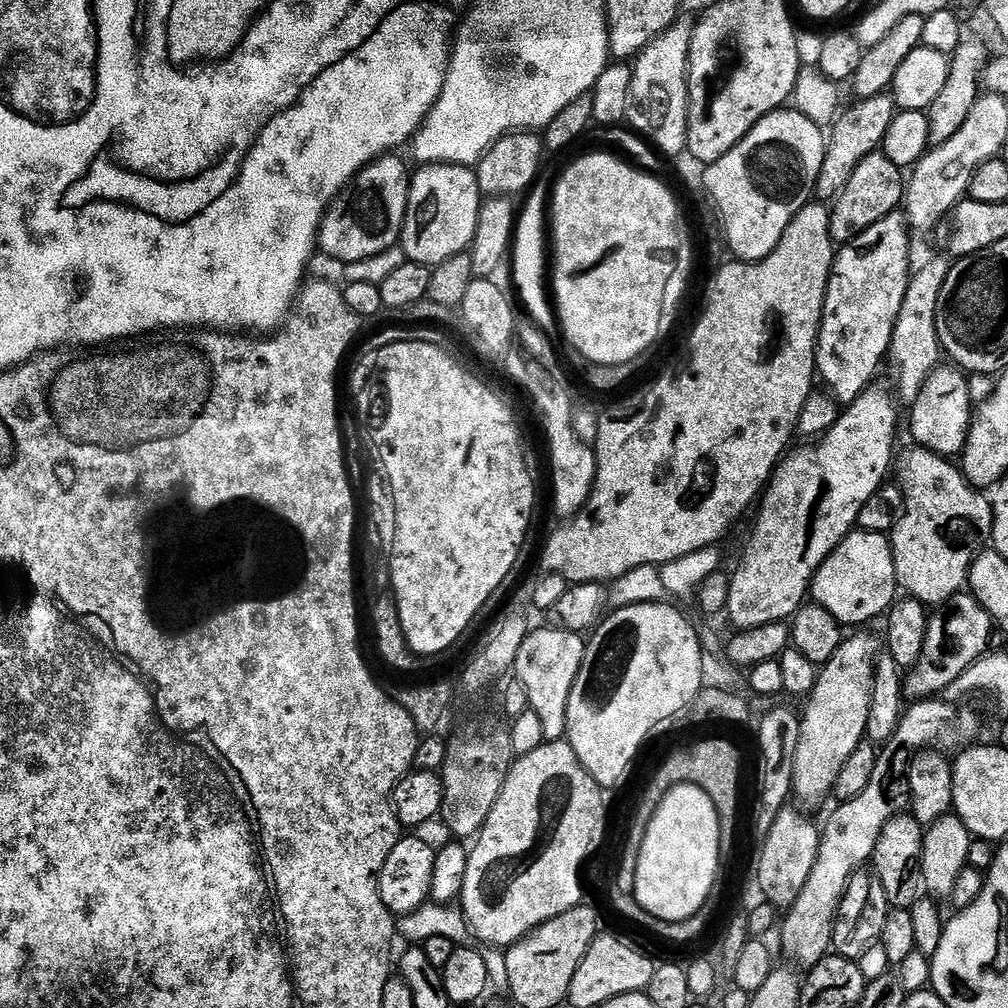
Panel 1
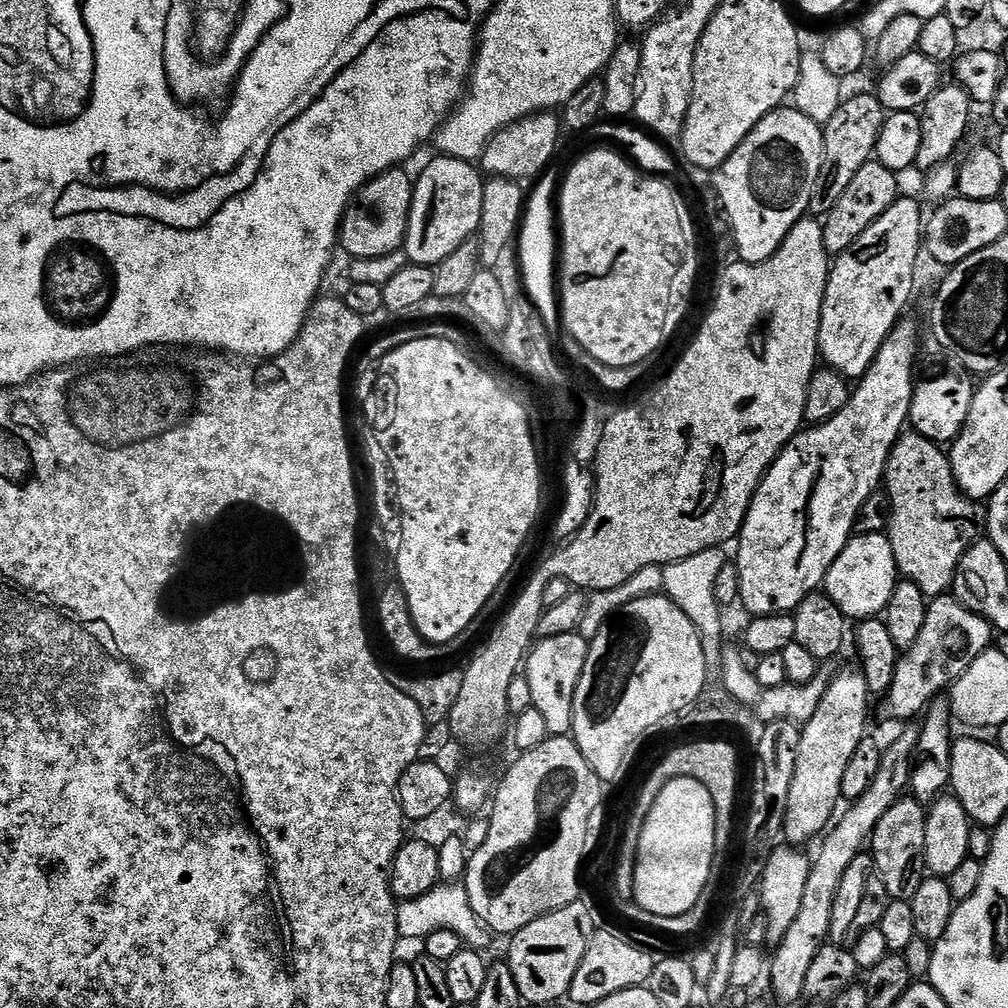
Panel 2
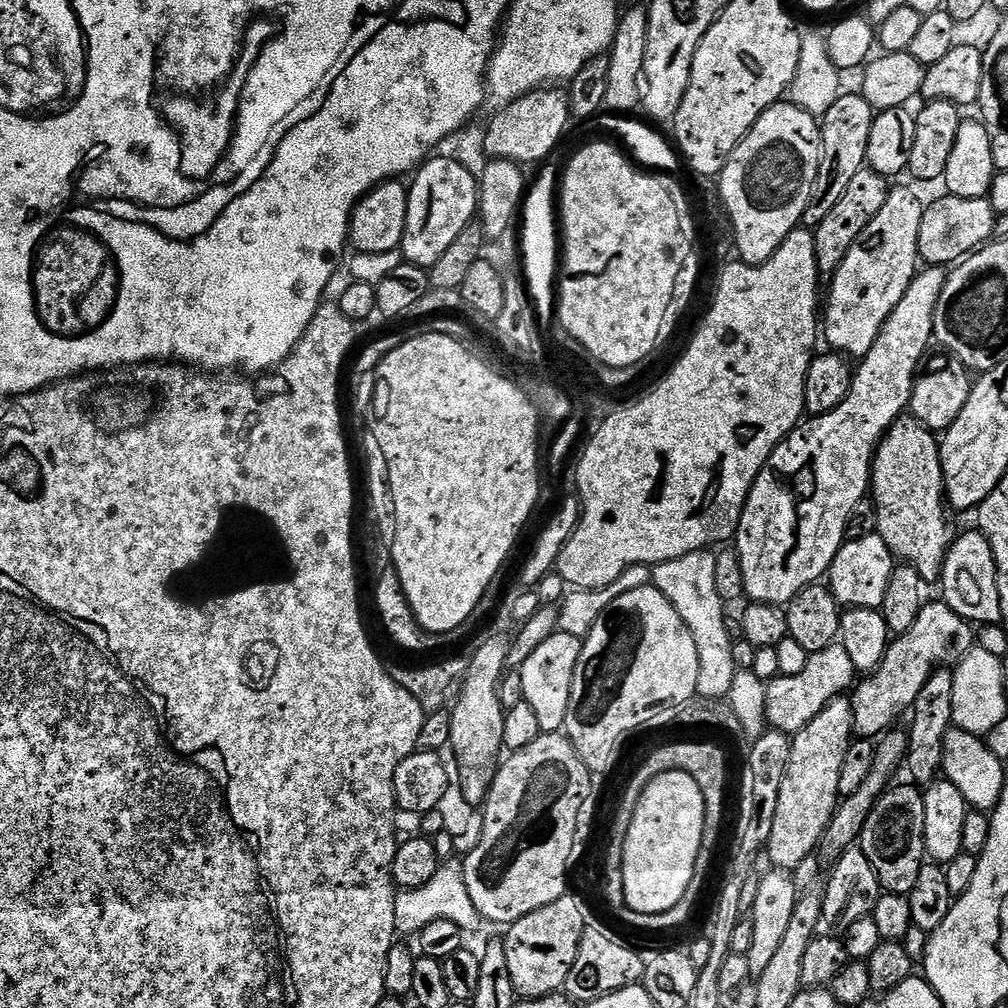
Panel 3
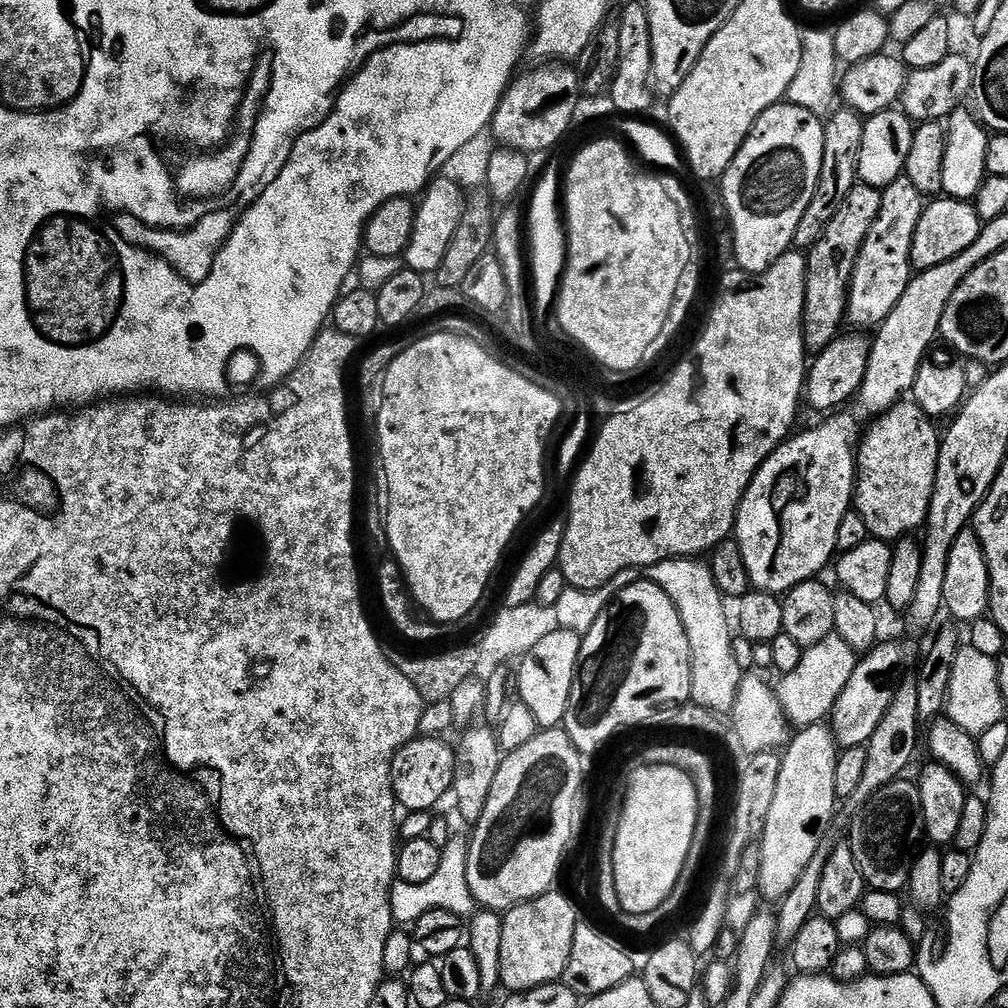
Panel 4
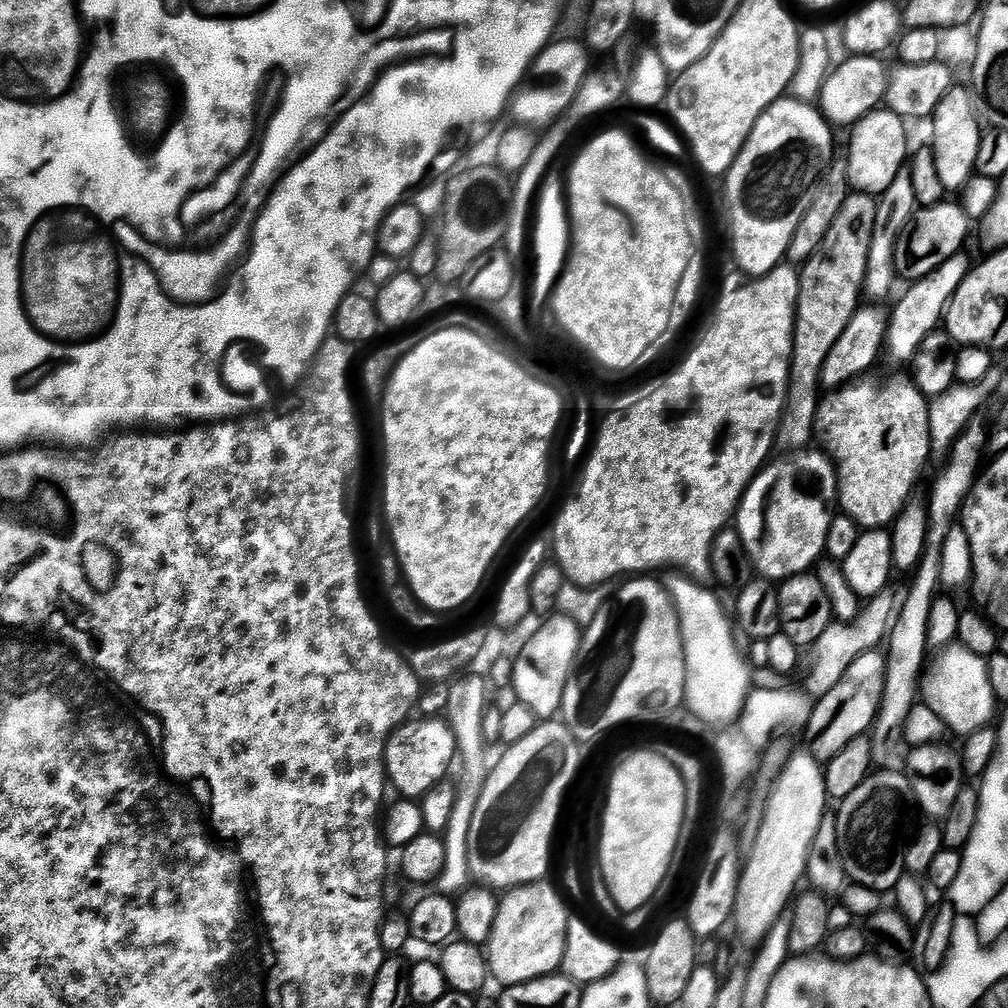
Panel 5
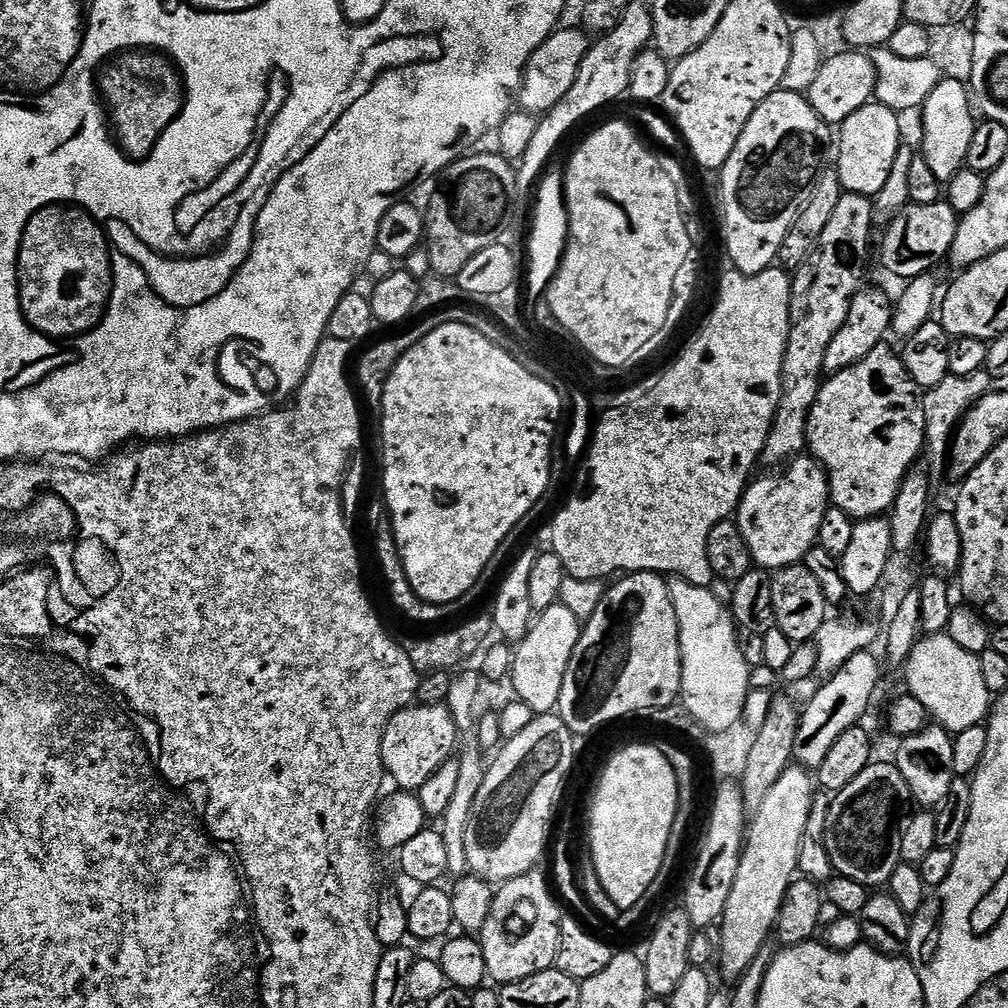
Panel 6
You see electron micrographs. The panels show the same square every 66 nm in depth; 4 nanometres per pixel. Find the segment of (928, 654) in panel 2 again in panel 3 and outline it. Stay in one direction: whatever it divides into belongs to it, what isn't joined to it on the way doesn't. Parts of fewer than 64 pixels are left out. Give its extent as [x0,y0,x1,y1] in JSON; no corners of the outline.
[850,602,974,738]

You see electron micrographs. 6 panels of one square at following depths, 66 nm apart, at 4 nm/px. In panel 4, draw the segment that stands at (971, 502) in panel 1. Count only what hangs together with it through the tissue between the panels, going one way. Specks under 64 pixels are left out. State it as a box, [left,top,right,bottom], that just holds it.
[854,398,942,542]

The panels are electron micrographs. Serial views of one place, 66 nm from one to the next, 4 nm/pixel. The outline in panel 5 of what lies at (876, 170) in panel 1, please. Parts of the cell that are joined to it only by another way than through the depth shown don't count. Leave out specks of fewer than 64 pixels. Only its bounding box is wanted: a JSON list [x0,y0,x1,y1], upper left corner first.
[778,191,878,450]

